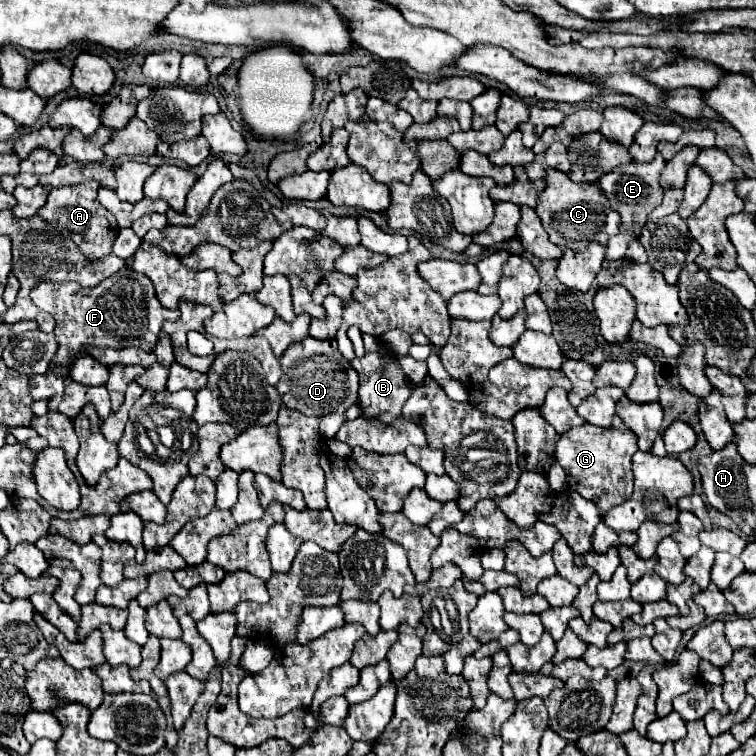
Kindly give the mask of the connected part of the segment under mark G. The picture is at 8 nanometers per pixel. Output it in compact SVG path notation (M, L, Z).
M615 414L611 428L583 424L561 434L557 440L555 458L567 474L569 488L579 492L585 500L595 502L595 506L599 508L599 516L605 516L611 508L621 506L633 494L631 456L637 450L637 436Z

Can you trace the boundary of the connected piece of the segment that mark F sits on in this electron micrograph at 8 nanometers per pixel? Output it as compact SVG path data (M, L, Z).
M123 268L123 272L115 272L115 276L109 276L103 280L103 284L95 288L81 288L75 282L39 282L31 292L29 298L33 304L45 312L49 312L57 326L55 326L55 338L59 342L57 354L51 360L51 366L59 376L67 376L69 364L77 358L77 350L81 346L99 346L99 348L143 348L153 350L153 344L157 344L161 324L171 318L179 318L179 310L165 310L161 302L155 296L153 282L137 272L131 272L129 268Z

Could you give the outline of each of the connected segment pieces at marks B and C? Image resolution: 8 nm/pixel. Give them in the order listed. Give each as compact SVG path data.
M363 334L362 338L365 356L351 360L351 366L359 372L359 406L363 410L363 416L377 418L377 420L383 420L385 424L387 422L391 424L391 420L401 416L401 408L407 402L407 398L411 396L411 382L407 380L407 376L403 376L403 372L399 372L399 364L395 358L385 362L379 356L379 352L377 352L379 342L375 336Z
M547 168L545 184L547 184L545 190L537 198L535 212L553 244L561 248L579 250L579 248L587 248L587 244L595 240L601 246L607 246L609 236L619 232L617 228L621 224L621 218L611 208L607 196L597 184L577 184L569 180L567 174L553 168Z

